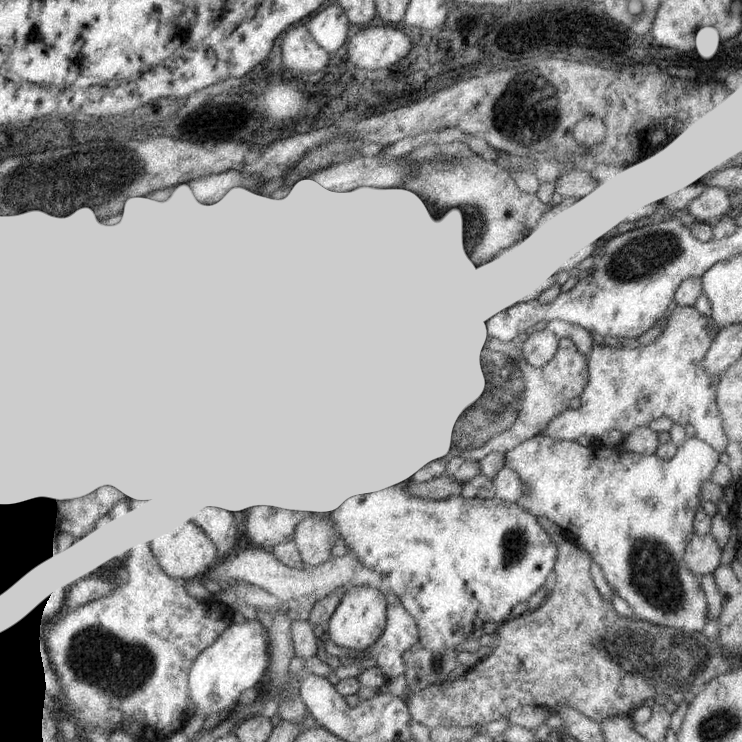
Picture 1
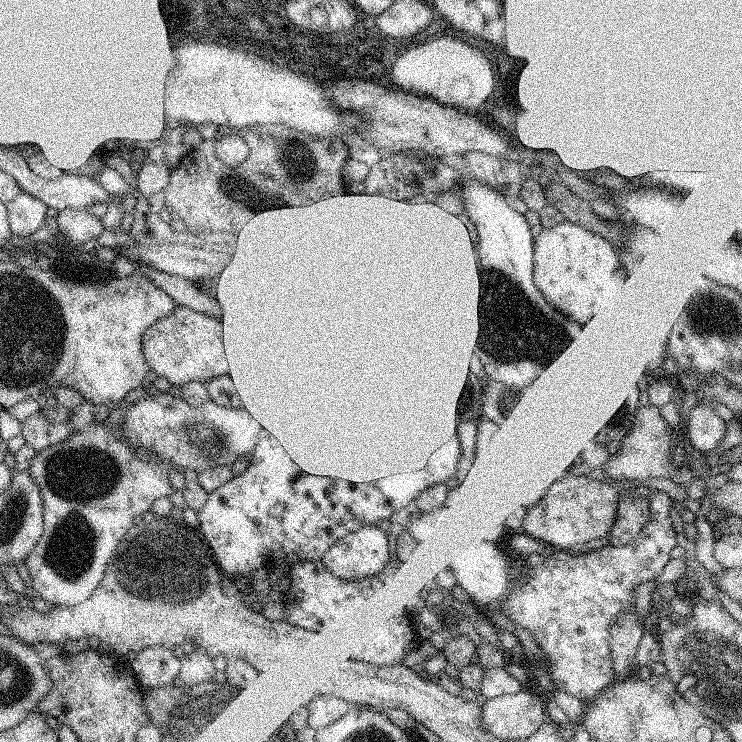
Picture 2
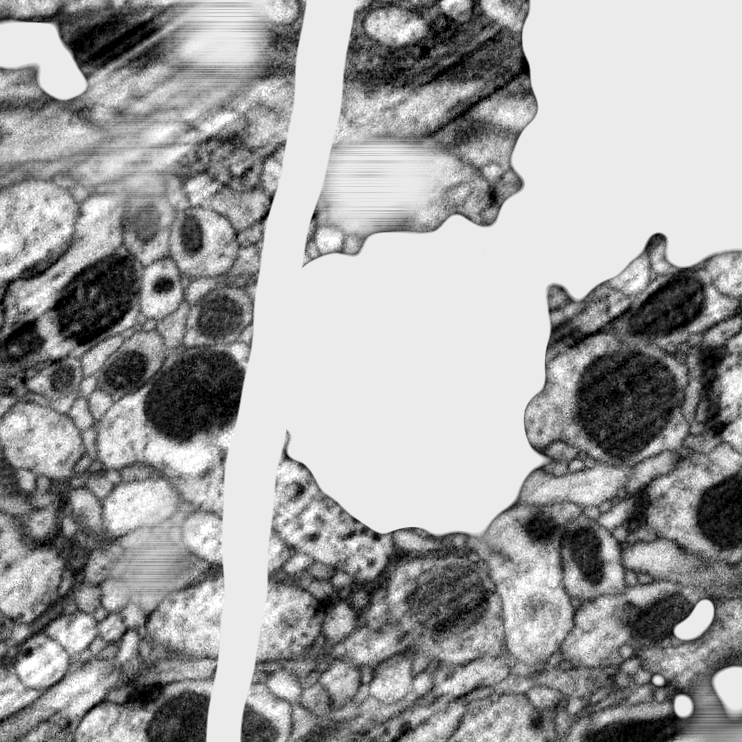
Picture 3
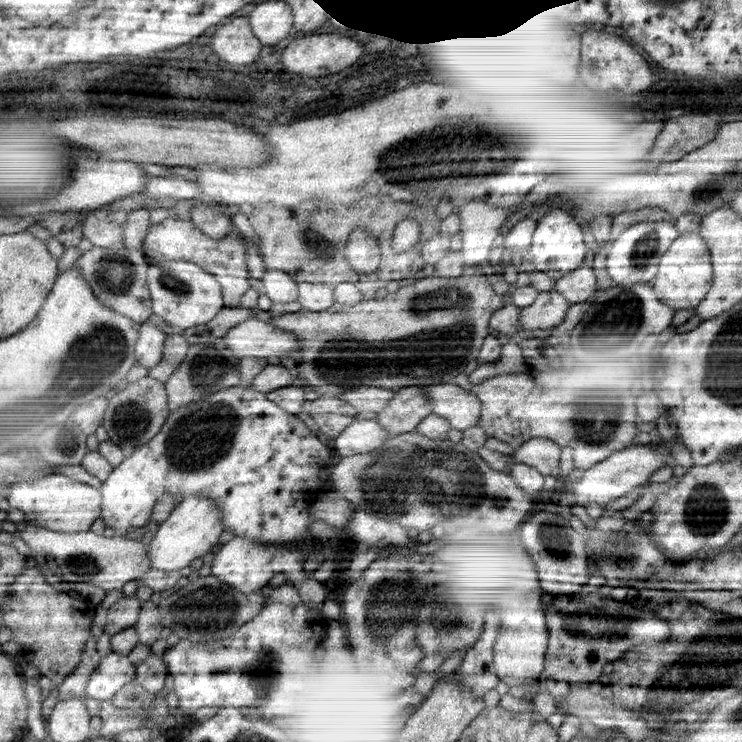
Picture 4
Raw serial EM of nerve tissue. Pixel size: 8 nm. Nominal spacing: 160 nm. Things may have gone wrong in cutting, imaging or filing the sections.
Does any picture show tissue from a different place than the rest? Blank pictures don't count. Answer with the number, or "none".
none

